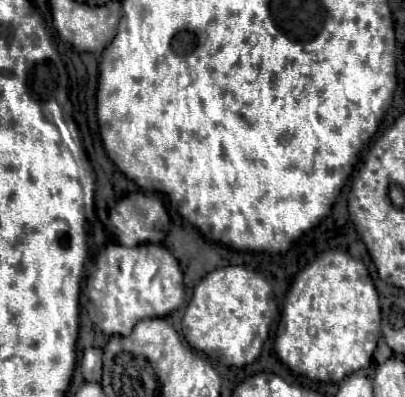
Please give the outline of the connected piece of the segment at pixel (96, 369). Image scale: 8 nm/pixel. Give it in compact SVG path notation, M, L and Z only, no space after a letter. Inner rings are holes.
M96 347L84 349L82 375L86 381L100 381L100 377L102 377L102 349L96 349Z

